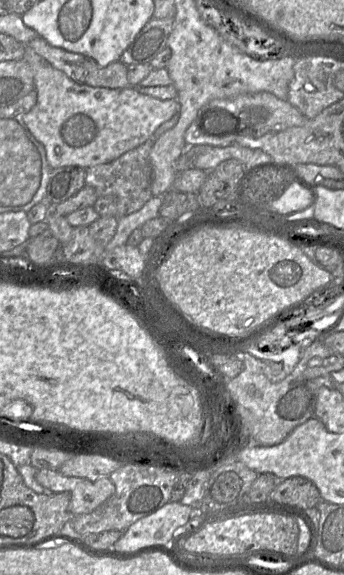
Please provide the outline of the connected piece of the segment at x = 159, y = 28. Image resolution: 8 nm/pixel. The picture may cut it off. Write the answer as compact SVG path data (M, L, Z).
M174 16L151 18L123 51L120 60L126 66L149 63L167 47L167 39L174 24Z

